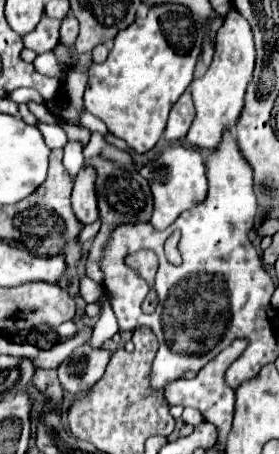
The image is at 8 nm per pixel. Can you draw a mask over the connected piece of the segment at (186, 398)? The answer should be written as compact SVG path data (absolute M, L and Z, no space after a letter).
M234 340L234 344L226 346L210 364L206 364L196 378L192 380L176 380L174 384L166 386L166 400L170 404L180 404L180 406L192 406L198 408L200 414L204 416L206 422L214 424L218 428L220 438L228 438L230 426L232 426L232 414L234 414L234 390L226 384L224 372L230 362L234 362L248 346L248 340Z

